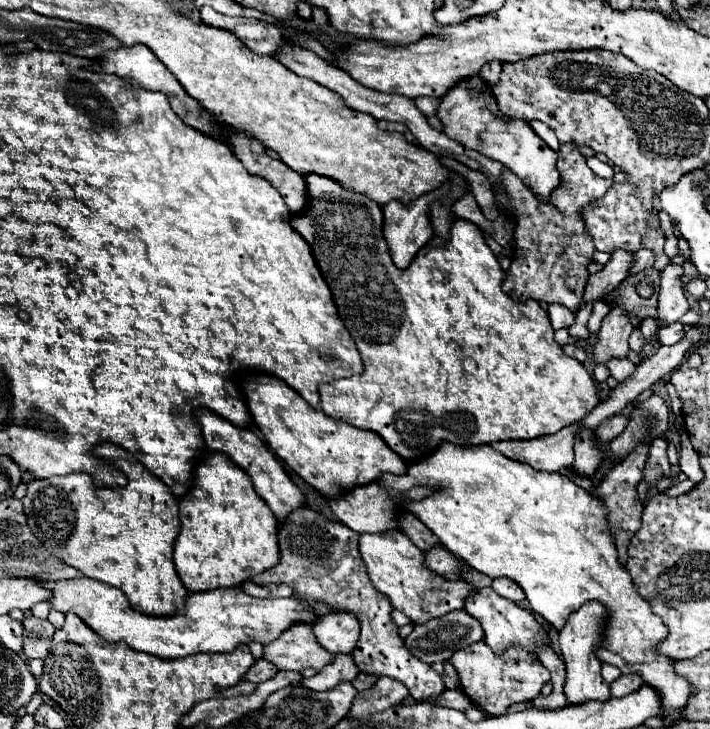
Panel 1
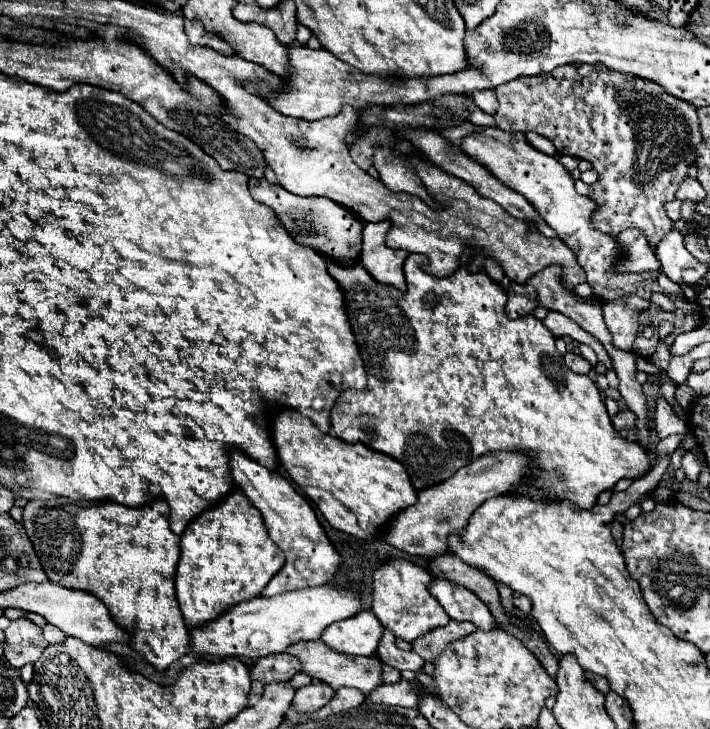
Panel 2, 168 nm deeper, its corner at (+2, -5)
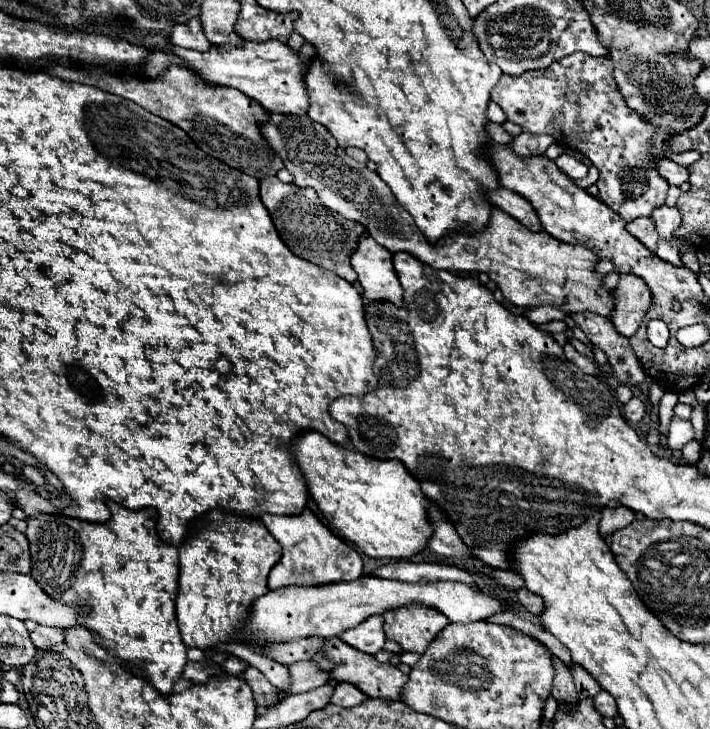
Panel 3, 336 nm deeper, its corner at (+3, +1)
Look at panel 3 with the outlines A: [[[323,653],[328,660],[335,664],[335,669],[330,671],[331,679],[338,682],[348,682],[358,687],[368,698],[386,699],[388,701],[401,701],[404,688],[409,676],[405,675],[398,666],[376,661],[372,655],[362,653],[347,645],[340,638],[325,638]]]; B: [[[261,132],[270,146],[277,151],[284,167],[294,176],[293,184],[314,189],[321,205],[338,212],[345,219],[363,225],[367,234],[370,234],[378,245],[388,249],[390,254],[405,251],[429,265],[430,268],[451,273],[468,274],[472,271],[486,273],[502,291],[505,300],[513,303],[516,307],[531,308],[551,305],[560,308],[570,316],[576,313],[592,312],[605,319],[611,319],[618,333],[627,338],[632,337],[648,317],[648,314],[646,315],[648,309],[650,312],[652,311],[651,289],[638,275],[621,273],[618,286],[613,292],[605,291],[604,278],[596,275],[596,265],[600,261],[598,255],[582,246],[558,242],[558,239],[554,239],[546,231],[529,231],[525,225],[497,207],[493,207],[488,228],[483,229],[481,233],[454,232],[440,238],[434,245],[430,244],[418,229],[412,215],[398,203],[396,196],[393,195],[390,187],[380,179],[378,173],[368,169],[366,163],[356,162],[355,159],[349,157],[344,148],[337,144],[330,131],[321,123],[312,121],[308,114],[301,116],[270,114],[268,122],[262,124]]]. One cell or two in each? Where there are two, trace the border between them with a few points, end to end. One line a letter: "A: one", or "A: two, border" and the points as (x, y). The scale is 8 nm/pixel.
A: one
B: two, border (612, 292), (614, 307), (610, 315), (611, 318)

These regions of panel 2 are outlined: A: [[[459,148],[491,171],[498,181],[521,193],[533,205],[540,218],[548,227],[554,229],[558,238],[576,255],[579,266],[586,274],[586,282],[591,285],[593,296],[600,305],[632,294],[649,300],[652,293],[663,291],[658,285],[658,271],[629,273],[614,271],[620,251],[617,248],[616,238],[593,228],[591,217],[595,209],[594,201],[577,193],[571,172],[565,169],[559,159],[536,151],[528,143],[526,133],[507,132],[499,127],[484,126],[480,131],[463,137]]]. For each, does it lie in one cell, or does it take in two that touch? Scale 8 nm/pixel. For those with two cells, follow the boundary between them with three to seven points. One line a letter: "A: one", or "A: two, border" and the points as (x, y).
A: one

